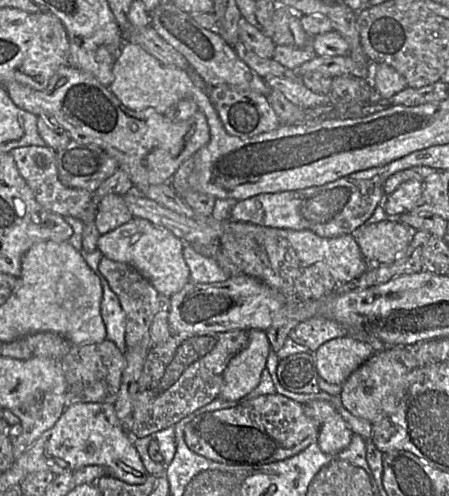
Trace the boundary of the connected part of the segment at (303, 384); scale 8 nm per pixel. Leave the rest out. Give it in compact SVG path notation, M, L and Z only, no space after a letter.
M297 353L278 361L275 377L285 390L295 393L320 391L314 353Z

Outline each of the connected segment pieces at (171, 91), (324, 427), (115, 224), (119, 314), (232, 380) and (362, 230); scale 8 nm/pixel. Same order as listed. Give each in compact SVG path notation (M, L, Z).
M125 42L120 49L113 66L113 81L108 88L126 108L133 111L151 107L164 114L179 100L191 98L197 103L198 110L206 115L210 128L219 123L218 114L209 97L195 86L186 70L162 64L142 46L133 42Z
M339 413L328 417L320 426L318 444L327 454L338 454L350 443L353 431Z
M109 194L103 197L98 204L95 225L102 236L128 223L133 218L123 196Z
M100 277L103 287L101 316L106 326L106 339L112 341L118 349L126 352L125 328L126 315L117 295L110 289L107 281Z
M248 331L248 343L228 363L220 395L225 400L241 401L260 382L266 368L270 343L266 331Z
M396 218L361 226L353 233L370 265L391 264L413 239L414 229Z

